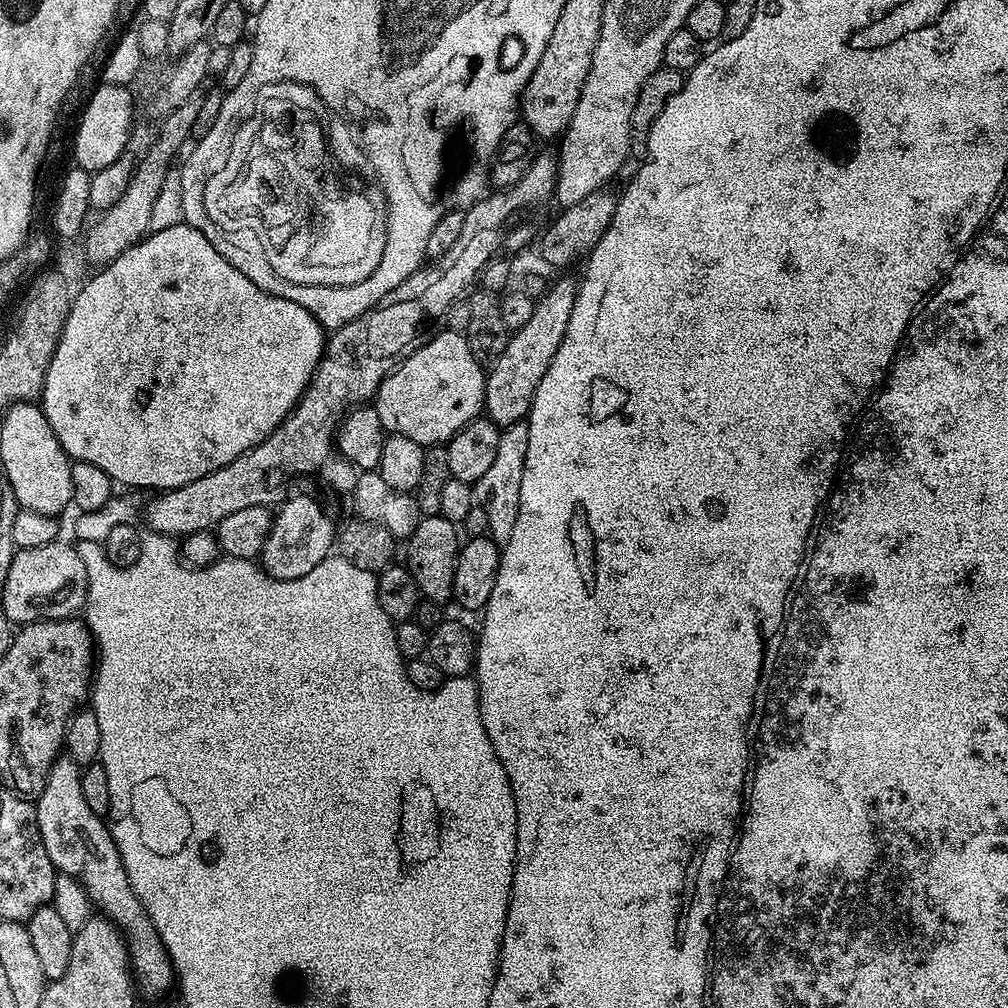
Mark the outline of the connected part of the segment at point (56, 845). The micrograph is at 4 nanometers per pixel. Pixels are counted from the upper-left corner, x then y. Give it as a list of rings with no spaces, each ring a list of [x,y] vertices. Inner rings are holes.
[[[57,756],[52,764],[50,774],[46,778],[46,786],[35,797],[36,817],[38,830],[42,834],[42,846],[46,846],[46,854],[50,854],[50,862],[55,866],[57,873],[73,876],[84,887],[89,901],[96,904],[101,913],[107,916],[117,928],[121,929],[129,942],[129,960],[132,963],[133,975],[139,989],[152,996],[160,996],[168,987],[174,984],[174,969],[172,961],[168,959],[168,952],[164,948],[162,938],[157,934],[152,921],[148,919],[148,909],[144,907],[143,900],[136,895],[133,881],[124,868],[122,858],[118,854],[118,846],[108,832],[108,825],[90,806],[86,806],[86,798],[82,798],[82,778],[80,777],[81,765],[67,756]]]

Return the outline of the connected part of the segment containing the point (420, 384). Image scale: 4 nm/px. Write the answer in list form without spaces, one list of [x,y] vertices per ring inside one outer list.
[[[441,330],[434,339],[430,342],[426,342],[422,347],[418,349],[414,354],[410,354],[404,359],[403,362],[397,368],[390,373],[382,383],[380,383],[380,389],[377,390],[374,397],[374,407],[378,418],[382,422],[385,433],[401,436],[402,438],[410,438],[413,442],[418,442],[425,446],[444,446],[447,445],[448,441],[452,439],[454,434],[458,434],[464,429],[465,426],[471,420],[477,419],[481,415],[484,406],[484,382],[486,379],[485,369],[482,367],[479,360],[474,358],[474,354],[470,350],[468,345],[468,337],[463,332],[453,332],[451,330]]]

